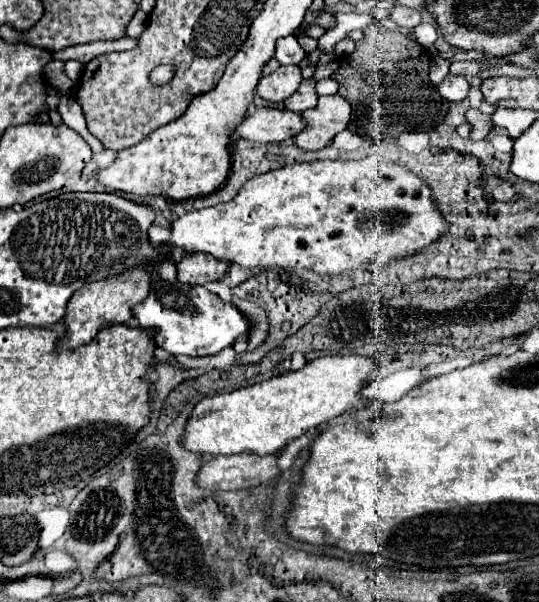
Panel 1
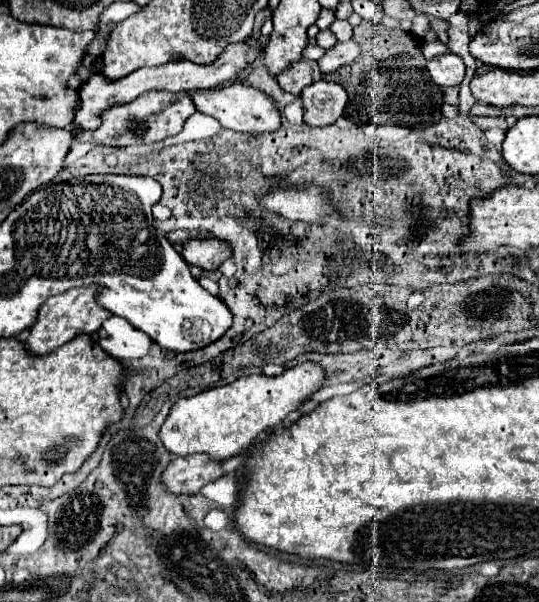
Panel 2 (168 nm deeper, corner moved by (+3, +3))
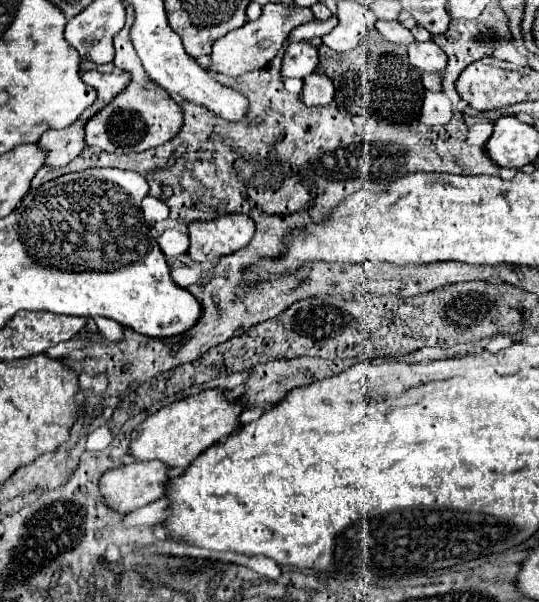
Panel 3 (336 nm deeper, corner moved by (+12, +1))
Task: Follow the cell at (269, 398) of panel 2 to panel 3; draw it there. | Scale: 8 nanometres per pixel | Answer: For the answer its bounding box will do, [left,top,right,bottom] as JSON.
[132,388,246,468]

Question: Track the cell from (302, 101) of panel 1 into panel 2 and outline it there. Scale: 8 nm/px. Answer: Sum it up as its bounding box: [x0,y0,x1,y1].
[277,58,321,96]

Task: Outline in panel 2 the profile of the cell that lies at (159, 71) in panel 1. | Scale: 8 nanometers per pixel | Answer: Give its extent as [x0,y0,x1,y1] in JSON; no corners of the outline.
[73,40,263,130]

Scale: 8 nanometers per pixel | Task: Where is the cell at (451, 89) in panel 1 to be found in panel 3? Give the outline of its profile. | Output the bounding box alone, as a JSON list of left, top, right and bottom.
[408,42,448,74]

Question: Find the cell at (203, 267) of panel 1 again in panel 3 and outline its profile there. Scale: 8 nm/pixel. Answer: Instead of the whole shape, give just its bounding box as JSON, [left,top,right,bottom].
[188,214,254,262]

